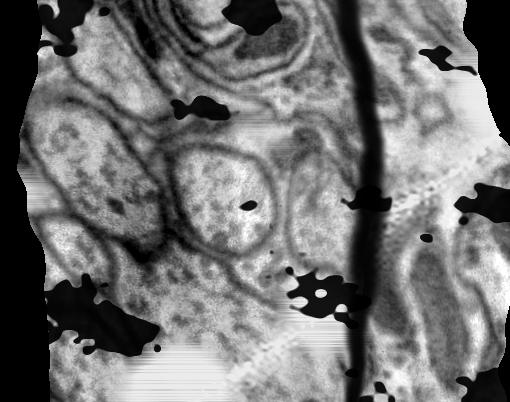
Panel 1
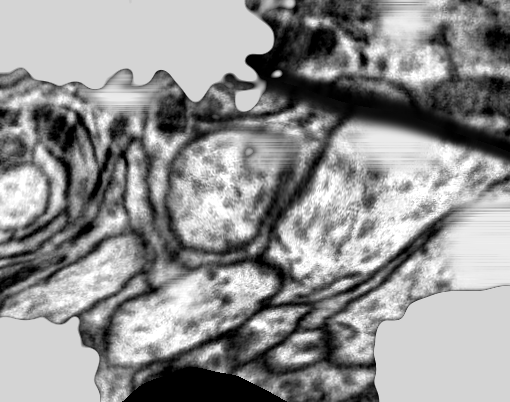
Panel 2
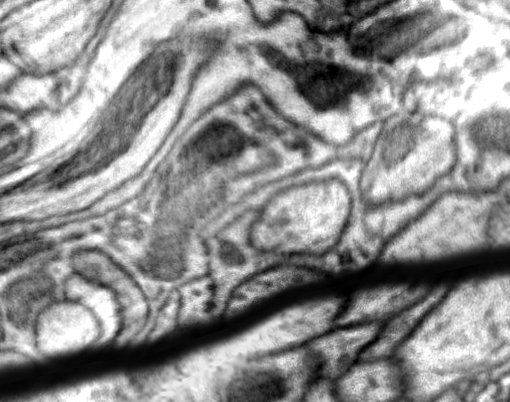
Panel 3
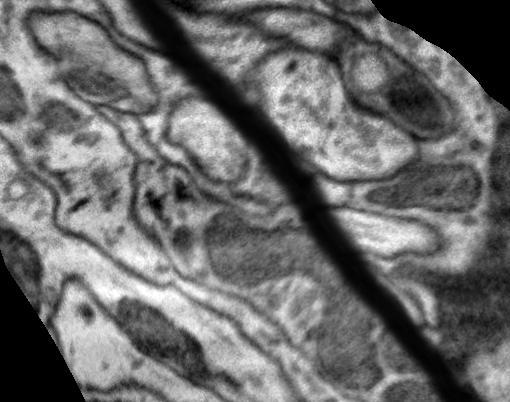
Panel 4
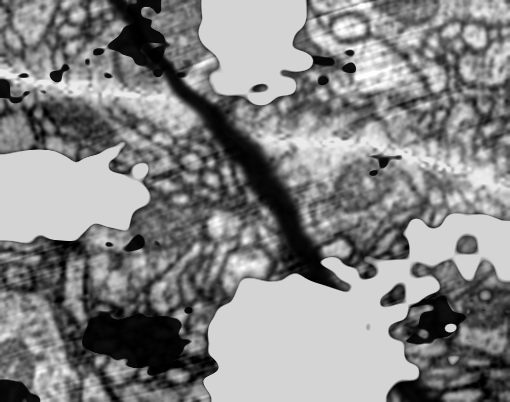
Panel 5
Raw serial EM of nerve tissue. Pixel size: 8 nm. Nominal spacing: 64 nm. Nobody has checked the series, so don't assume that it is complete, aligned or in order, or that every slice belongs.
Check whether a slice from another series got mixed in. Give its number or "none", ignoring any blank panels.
5

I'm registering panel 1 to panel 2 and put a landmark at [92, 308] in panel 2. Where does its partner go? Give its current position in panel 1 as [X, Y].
[97, 97]

